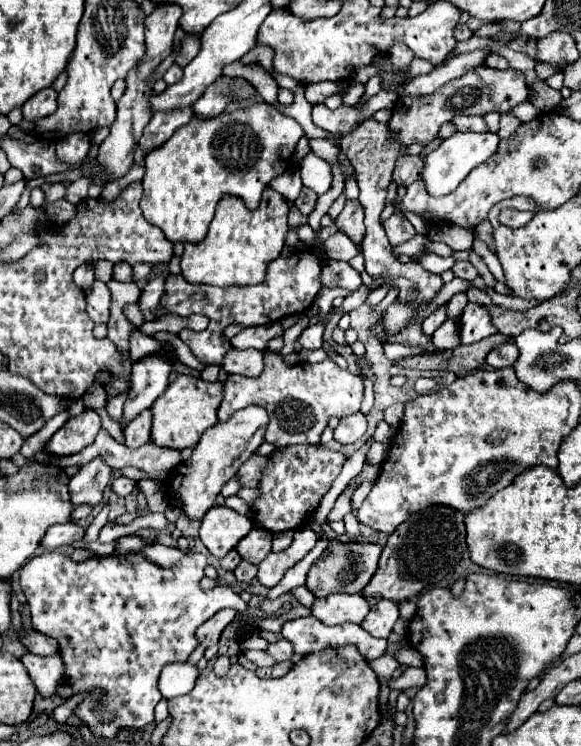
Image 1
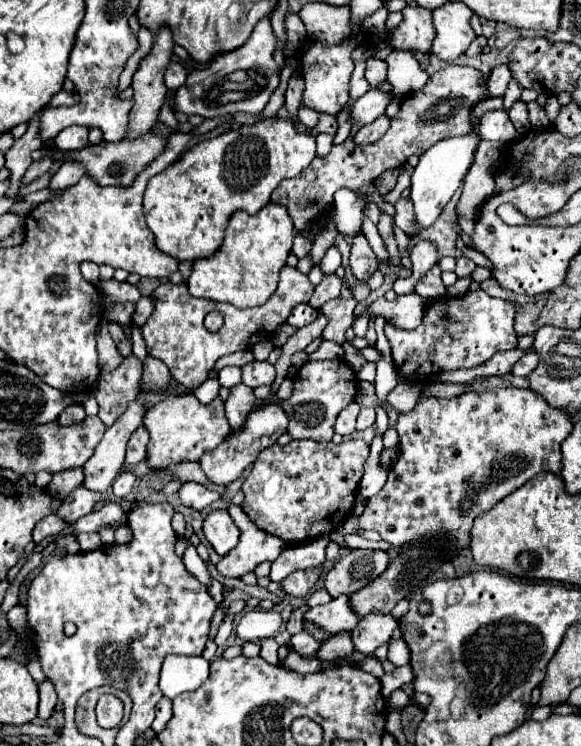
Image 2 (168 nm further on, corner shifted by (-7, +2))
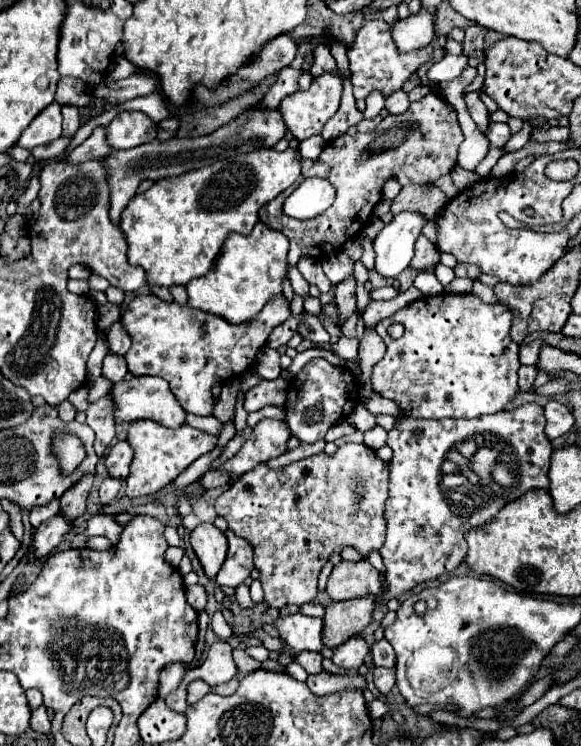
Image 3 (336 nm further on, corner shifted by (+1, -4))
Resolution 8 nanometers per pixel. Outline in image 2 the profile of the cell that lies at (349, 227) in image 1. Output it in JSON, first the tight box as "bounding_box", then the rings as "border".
{"bounding_box":[349,235,379,281],"border":[[[363,235],[355,237],[355,243],[351,247],[349,267],[355,275],[355,279],[359,279],[359,281],[367,281],[379,267],[375,261],[375,253],[371,251],[371,247]]]}

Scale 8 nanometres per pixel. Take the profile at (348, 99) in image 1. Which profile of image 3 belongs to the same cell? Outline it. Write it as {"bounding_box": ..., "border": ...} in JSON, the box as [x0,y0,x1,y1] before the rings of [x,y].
{"bounding_box":[347,21,431,99],"border":[[[369,21],[359,29],[357,39],[351,43],[347,55],[349,55],[349,69],[353,81],[353,95],[355,99],[365,99],[375,89],[381,89],[385,95],[391,95],[393,91],[401,89],[403,83],[409,79],[409,75],[415,73],[417,67],[421,67],[425,61],[429,61],[431,45],[409,55],[399,55],[391,39],[391,25],[385,21]]]}

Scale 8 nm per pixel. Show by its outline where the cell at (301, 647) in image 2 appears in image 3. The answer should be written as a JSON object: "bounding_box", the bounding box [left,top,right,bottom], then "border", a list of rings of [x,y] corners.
{"bounding_box":[297,651,321,673],"border":[[[301,651],[297,655],[297,661],[301,663],[301,667],[307,671],[307,673],[321,673],[321,653],[317,651]]]}

